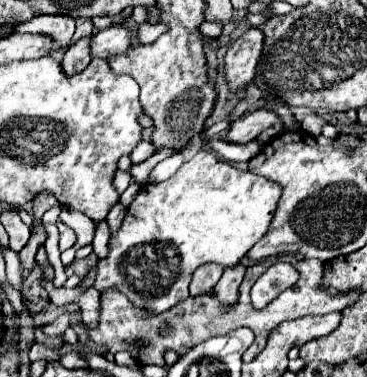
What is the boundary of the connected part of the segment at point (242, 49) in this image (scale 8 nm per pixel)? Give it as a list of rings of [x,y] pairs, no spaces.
[[[251,28],[239,40],[235,40],[225,54],[225,72],[231,90],[243,90],[255,76],[255,66],[261,60],[265,36],[261,30]]]

